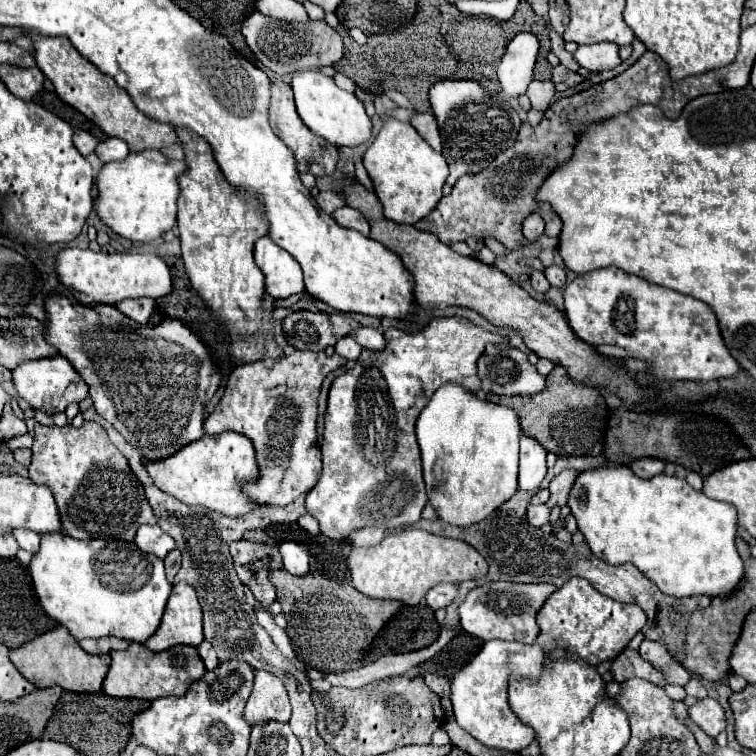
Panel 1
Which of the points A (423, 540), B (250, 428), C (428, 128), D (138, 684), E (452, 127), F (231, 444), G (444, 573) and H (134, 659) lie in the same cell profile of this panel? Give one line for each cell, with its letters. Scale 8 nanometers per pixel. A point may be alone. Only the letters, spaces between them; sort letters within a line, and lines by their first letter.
A G
B
C
D H
E
F

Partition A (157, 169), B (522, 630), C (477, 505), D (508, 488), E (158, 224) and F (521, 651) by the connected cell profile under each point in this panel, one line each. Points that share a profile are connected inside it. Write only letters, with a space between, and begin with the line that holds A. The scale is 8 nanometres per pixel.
A E
B
C D
F

